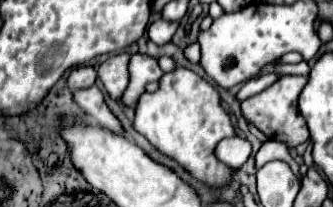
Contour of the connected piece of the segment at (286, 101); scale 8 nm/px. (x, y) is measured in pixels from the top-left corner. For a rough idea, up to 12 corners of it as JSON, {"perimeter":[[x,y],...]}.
{"perimeter":[[302,75],[242,101],[244,119],[268,139],[296,147],[310,139],[298,109]]}

